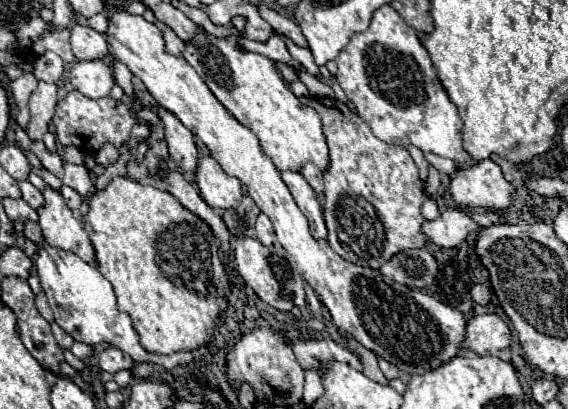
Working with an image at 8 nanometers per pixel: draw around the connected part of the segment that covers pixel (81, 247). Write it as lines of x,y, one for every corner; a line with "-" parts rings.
46,186
42,190
42,196
44,196
44,206
38,208
38,216
40,216
44,240
50,246
70,250
76,256
80,256
82,260
96,264
90,238
88,238
82,222
74,218
72,210
68,208
66,200
62,198
62,192
54,190
52,186

